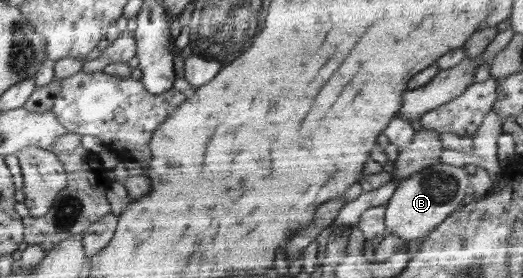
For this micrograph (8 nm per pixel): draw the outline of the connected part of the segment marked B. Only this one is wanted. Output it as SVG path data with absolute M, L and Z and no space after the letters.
M437 162L435 165L422 169L421 172L414 173L409 177L402 179L395 188L391 199L386 204L386 229L388 235L396 235L405 241L423 237L425 233L429 233L431 229L435 229L437 225L453 214L453 211L463 203L463 197L467 195L467 187L473 184L479 187L479 195L485 197L489 193L489 189L493 189L494 183L489 181L489 185L485 185L483 181L489 179L489 174L480 167L477 167L476 174L469 175L465 173L465 168L453 167L453 165Z

